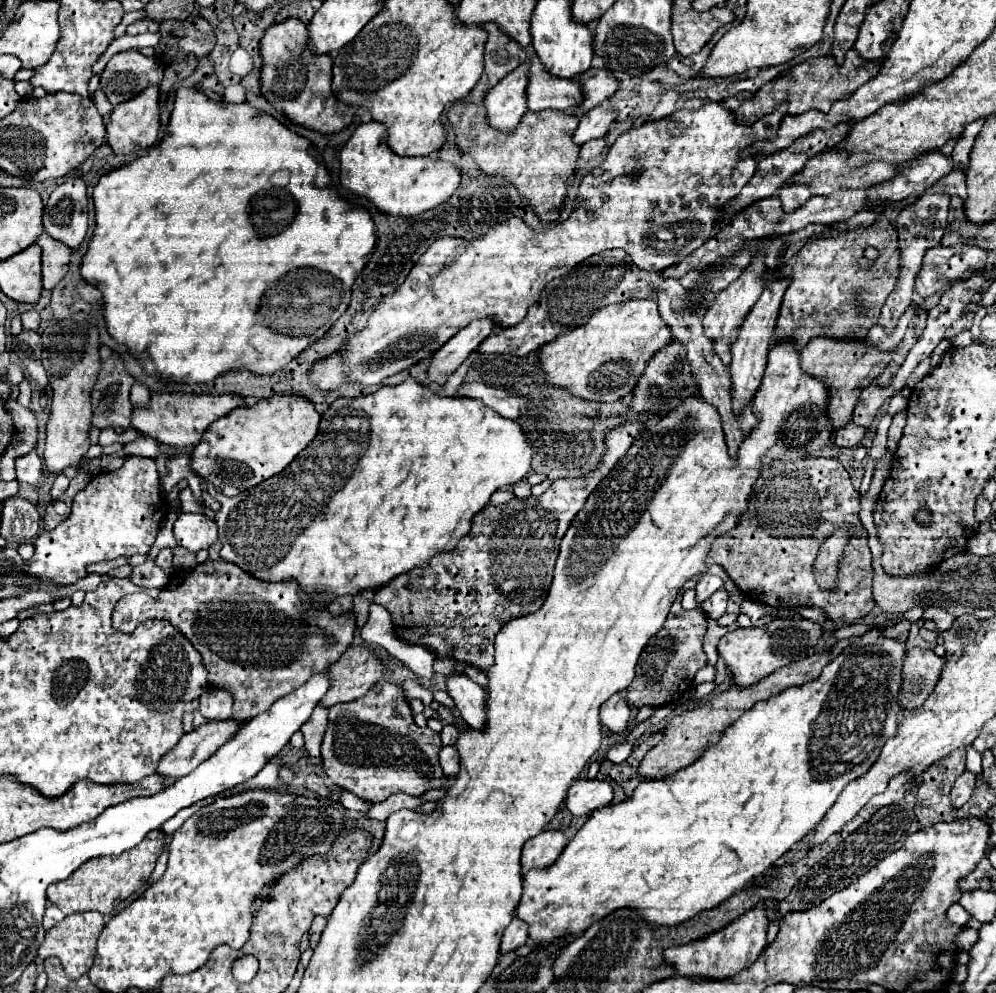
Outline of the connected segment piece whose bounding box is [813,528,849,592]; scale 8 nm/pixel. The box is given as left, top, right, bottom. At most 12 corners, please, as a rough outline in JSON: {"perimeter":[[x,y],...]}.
{"perimeter":[[839,528],[819,548],[815,580],[837,590],[837,568],[849,534]]}

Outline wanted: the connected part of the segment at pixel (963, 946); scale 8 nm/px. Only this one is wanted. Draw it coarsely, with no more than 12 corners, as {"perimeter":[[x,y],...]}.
{"perimeter":[[963,928],[957,936],[957,948],[969,952],[979,940],[979,932]]}

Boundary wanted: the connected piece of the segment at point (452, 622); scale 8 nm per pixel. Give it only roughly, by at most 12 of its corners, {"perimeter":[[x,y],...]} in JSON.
{"perimeter":[[643,424],[539,498],[487,504],[453,556],[377,590],[397,636],[487,672]]}

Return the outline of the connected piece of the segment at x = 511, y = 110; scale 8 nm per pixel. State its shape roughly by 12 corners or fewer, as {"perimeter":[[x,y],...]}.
{"perimeter":[[529,62],[485,96],[489,122],[511,132],[527,112]]}

